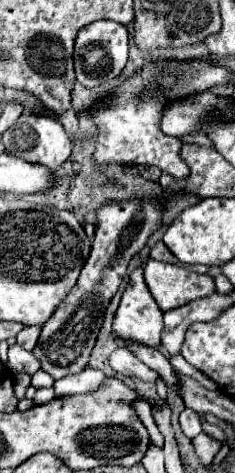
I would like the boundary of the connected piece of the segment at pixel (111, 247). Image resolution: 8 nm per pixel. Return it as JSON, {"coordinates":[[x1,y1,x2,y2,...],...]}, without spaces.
{"coordinates":[[153,199,105,203,97,211,97,217,99,225,95,231,91,255,85,261,81,275,75,287,69,291,67,299,59,303,55,313,41,327,41,337,33,349,33,355,39,359,41,369,47,371,53,379,79,373,87,367,99,327,103,323,103,311,107,309,111,297,117,293,131,257,141,251,149,235,161,227,161,209,155,207]]}

